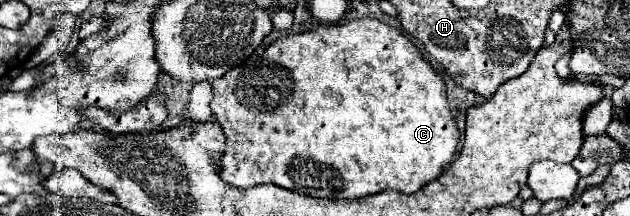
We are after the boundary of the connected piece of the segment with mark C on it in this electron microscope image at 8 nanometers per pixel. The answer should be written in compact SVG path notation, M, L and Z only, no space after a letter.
M367 16L367 18L345 22L345 24L323 24L311 32L283 36L277 42L273 42L269 48L265 48L261 54L247 58L243 64L239 64L239 68L231 68L231 72L223 74L211 84L213 84L211 112L225 134L223 154L213 158L219 164L219 176L227 184L233 184L237 188L251 188L251 186L273 182L297 194L307 194L313 198L345 198L345 200L373 196L383 190L399 190L405 194L413 194L425 184L429 184L431 180L439 178L443 172L443 166L447 166L453 160L457 150L455 146L457 146L459 130L455 126L453 114L447 104L443 78L423 60L421 52L409 42L405 34L401 34L397 28L385 26L377 18Z

